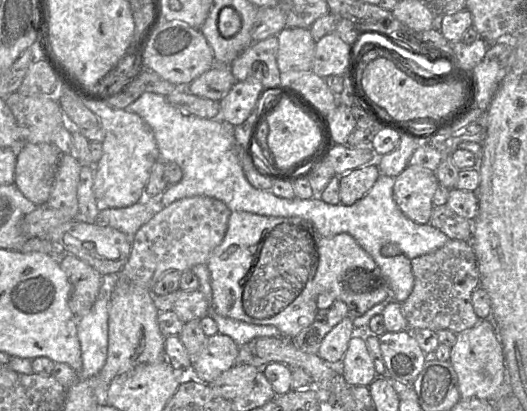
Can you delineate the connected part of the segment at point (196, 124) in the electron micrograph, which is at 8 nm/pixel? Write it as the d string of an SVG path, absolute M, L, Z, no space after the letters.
M148 91L125 110L139 115L151 128L160 159L174 162L182 169L182 179L169 185L160 195L162 206L182 198L207 196L224 202L231 212L303 218L323 237L348 233L374 259L390 287L390 295L399 303L403 303L413 290L412 260L441 248L449 240L447 235L431 224L418 224L402 213L393 196L394 177L381 174L372 188L350 206L341 203L331 205L319 196L286 199L276 196L271 189L257 189L246 179L237 156L234 126L229 122L183 115L168 102L167 96Z

